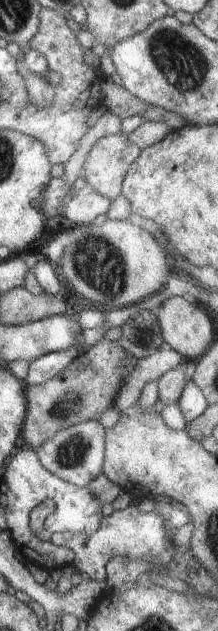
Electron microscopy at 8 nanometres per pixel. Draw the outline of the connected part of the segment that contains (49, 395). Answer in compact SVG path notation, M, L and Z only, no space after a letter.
M106 336L78 355L53 379L41 385L27 385L29 415L22 427L24 446L35 449L52 439L59 430L84 421L99 422L106 410L114 408L118 390L133 372L137 360L116 339Z

